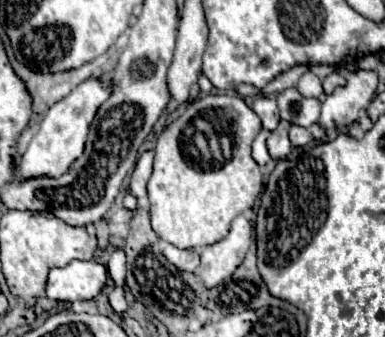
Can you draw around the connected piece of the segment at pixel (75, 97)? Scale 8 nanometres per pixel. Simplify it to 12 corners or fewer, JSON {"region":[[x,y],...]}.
{"region":[[76,85],[48,109],[29,143],[20,177],[60,177],[84,153],[112,85]]}

